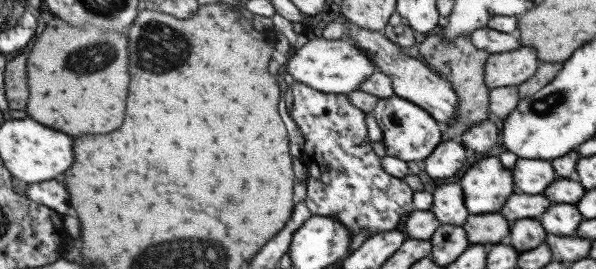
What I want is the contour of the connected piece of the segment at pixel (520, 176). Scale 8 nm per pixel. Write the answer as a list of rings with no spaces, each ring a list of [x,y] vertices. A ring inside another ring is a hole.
[[[518,158],[512,168],[515,189],[527,194],[544,194],[544,190],[557,178],[550,160]]]

